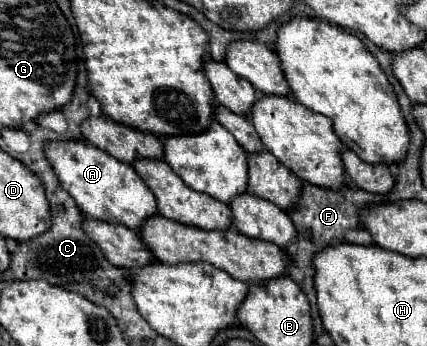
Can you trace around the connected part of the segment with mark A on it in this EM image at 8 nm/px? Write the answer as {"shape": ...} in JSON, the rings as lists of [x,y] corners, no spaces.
{"shape":[[[50,142],[46,146],[46,156],[60,178],[64,190],[76,200],[88,218],[96,218],[110,224],[124,224],[128,228],[142,228],[146,216],[156,216],[156,198],[150,188],[142,182],[130,164],[124,164],[110,156],[108,152],[88,144],[88,142]]]}

